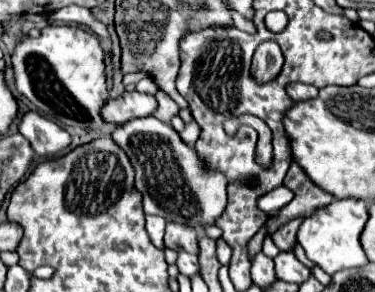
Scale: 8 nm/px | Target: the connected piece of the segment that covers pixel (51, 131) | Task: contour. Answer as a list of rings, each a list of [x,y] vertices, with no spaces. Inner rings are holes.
[[[26,112],[18,124],[18,132],[28,138],[38,156],[54,156],[70,144],[70,134],[38,112]]]

